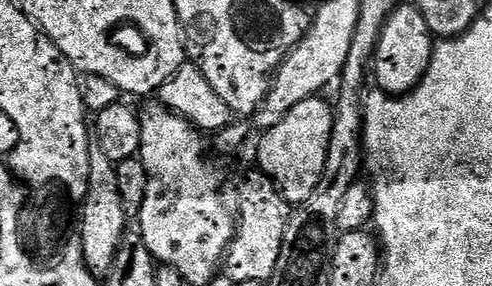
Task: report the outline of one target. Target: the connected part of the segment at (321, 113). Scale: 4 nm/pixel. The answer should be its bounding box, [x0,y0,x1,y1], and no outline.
[257,96,334,204]

